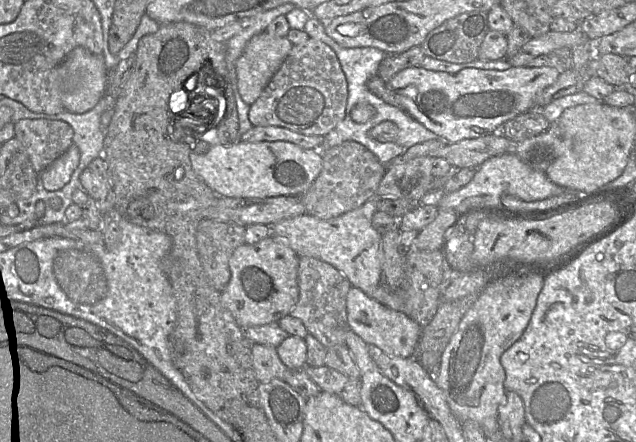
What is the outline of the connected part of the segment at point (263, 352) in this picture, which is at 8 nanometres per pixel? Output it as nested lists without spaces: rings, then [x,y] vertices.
[[[259,343],[252,344],[252,364],[259,382],[287,378],[290,369],[281,361],[276,348]]]

